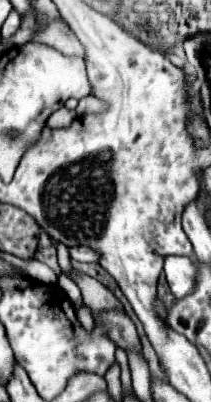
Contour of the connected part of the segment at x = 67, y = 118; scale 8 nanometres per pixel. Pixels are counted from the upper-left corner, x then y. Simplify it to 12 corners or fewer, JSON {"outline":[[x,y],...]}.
{"outline":[[59,108],[47,120],[51,128],[69,126],[75,110]]}

